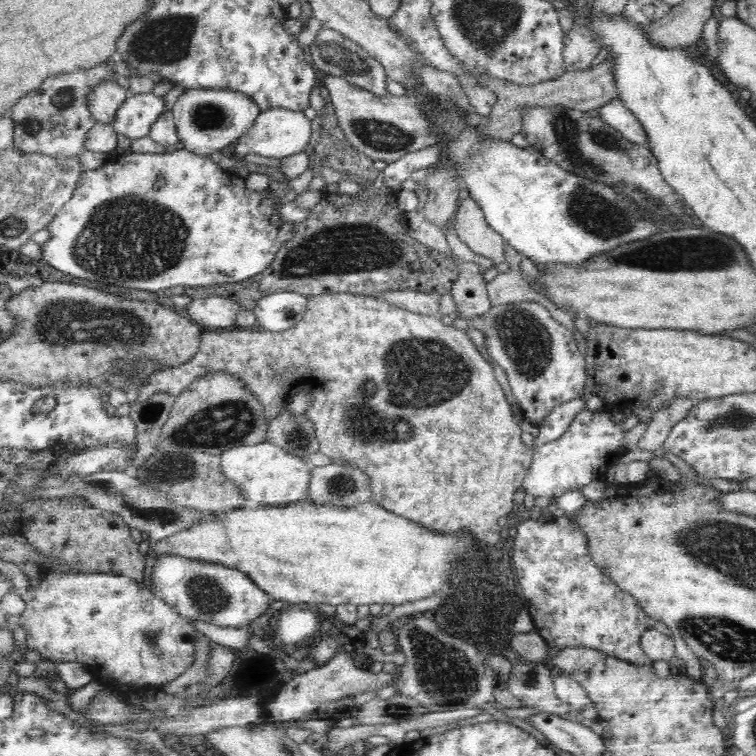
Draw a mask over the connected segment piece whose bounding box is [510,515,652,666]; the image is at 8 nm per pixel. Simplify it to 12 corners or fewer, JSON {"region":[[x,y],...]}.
{"region":[[564,515],[520,521],[514,574],[551,649],[636,665],[648,617]]}

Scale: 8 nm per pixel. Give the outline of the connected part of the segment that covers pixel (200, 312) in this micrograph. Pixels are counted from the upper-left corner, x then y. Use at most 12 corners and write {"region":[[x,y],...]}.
{"region":[[193,297],[189,318],[203,329],[235,324],[241,306],[224,297]]}

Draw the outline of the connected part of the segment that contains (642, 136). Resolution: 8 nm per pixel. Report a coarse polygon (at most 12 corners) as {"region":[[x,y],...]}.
{"region":[[620,99],[598,109],[633,144],[649,148],[646,128]]}

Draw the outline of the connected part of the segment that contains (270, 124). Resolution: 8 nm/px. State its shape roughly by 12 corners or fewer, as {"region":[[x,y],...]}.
{"region":[[270,109],[231,149],[280,160],[304,152],[311,120]]}

